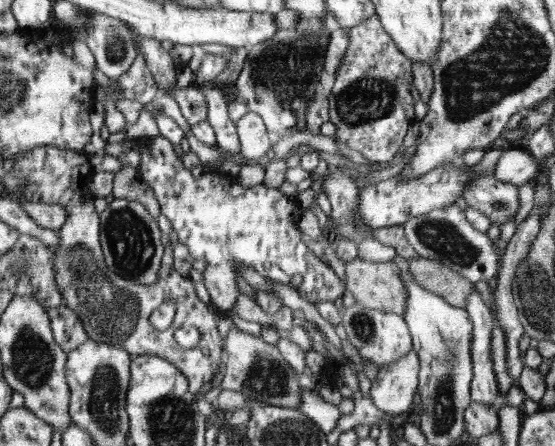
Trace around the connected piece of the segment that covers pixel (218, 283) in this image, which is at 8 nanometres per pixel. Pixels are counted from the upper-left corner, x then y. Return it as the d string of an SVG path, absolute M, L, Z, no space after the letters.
M162 134L148 136L148 142L136 141L136 146L140 153L139 175L144 187L154 192L161 213L170 220L179 242L188 247L190 257L194 260L204 259L208 263L202 273L203 282L216 308L229 311L236 302L240 293L237 284L237 278L240 278L238 275L240 265L253 267L270 283L278 282L291 286L290 279L294 275L302 275L302 282L295 289L302 299L312 304L318 301L334 302L344 293L344 287L340 279L334 275L334 271L326 267L302 241L302 235L296 229L296 223L300 219L300 209L290 201L290 195L283 194L280 189L266 187L263 183L252 188L244 188L231 176L214 171L203 173L204 179L198 179L192 175L192 171L182 167L182 161L180 156L174 153L172 142Z

